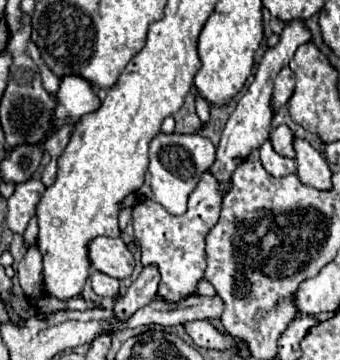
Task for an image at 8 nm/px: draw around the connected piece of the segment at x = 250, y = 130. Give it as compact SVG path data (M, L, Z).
M293 20L285 26L281 34L281 42L275 48L269 48L263 56L263 60L257 66L255 78L243 98L239 100L235 112L229 116L223 132L221 132L221 142L217 146L217 158L209 172L217 178L217 182L231 182L233 172L247 160L247 156L255 150L261 148L261 144L269 138L269 128L271 128L271 118L273 118L273 106L271 106L271 94L273 94L273 80L279 74L279 70L291 60L295 54L297 46L307 44L311 40L311 32L305 28L301 20Z

